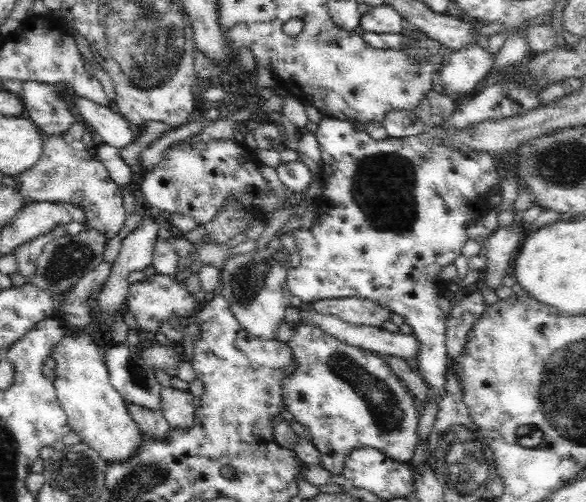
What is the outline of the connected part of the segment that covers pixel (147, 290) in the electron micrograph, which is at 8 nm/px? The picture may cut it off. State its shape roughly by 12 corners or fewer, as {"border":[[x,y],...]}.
{"border":[[150,271],[130,286],[128,311],[154,334],[201,303],[173,276]]}

